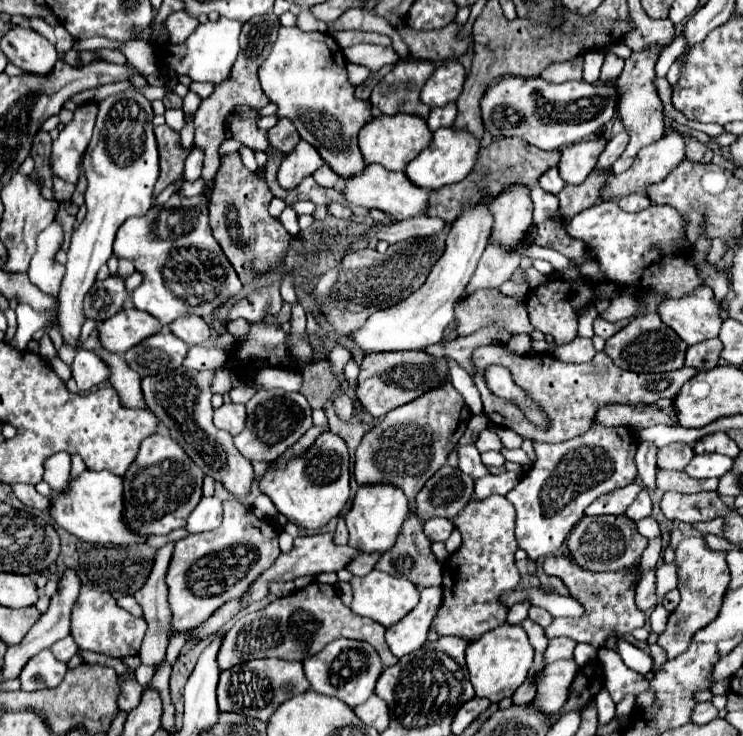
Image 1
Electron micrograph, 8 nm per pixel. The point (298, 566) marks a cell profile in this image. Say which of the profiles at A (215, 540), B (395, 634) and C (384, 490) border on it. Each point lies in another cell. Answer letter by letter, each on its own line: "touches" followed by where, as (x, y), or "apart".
A: touches (265, 570)
B: apart
C: touches (355, 548)

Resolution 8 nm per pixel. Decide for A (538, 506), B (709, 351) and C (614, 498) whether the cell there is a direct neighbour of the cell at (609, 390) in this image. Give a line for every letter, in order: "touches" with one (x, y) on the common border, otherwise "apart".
A: touches (566, 439)
B: touches (691, 367)
C: apart

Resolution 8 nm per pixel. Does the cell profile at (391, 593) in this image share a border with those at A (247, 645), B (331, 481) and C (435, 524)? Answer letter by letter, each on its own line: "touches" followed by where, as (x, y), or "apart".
A: touches (366, 617)
B: apart
C: apart

